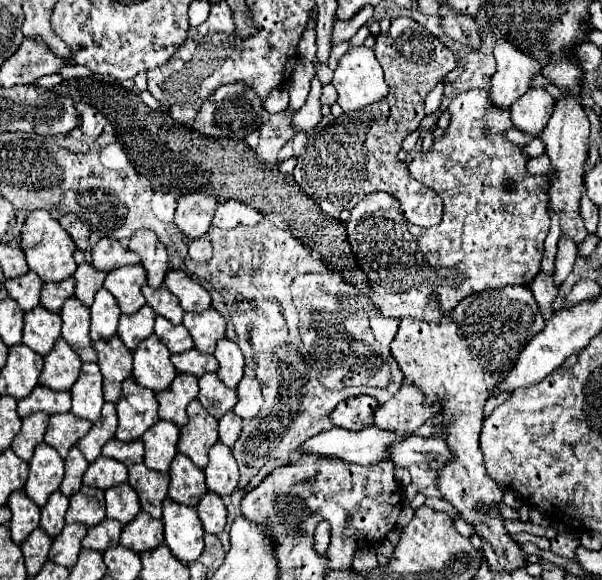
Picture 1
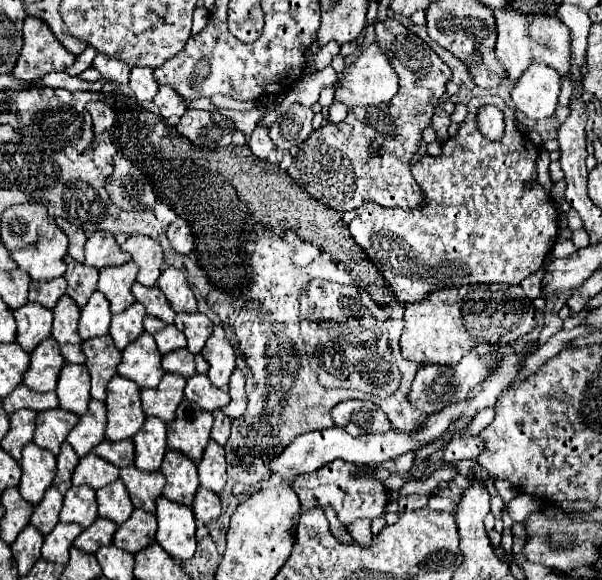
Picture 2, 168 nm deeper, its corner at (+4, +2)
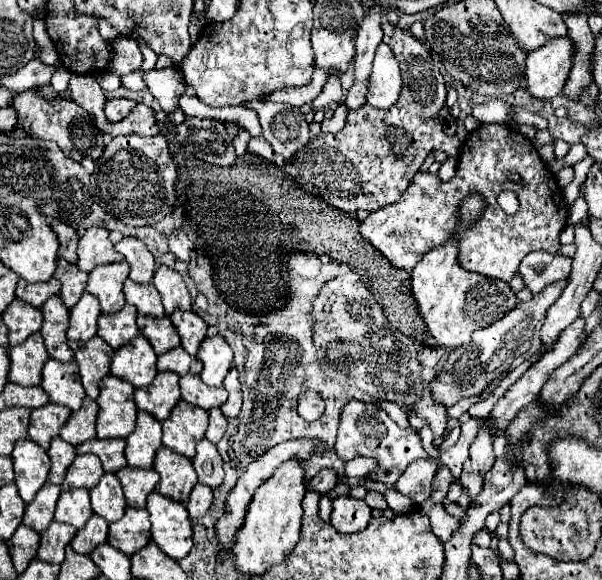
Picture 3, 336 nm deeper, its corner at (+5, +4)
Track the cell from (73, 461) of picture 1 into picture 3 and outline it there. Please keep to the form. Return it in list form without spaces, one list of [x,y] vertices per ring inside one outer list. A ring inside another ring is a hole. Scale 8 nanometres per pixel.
[[[60,437],[52,439],[50,443],[50,449],[48,449],[48,457],[52,461],[52,467],[50,467],[50,473],[48,473],[48,481],[50,483],[56,483],[60,485],[64,481],[64,475],[66,475],[66,467],[74,461],[76,457],[76,451],[72,445],[64,443]]]

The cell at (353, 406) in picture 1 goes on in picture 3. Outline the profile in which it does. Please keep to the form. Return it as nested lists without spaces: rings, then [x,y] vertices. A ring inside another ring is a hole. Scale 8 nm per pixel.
[[[350,401],[340,419],[338,427],[338,439],[336,439],[336,453],[340,459],[350,461],[354,457],[372,457],[378,461],[378,467],[366,475],[370,481],[378,481],[384,485],[392,485],[398,481],[398,477],[406,471],[406,467],[414,459],[428,459],[430,455],[424,451],[420,433],[406,427],[398,427],[384,409],[380,409],[374,403],[362,403],[362,401]]]

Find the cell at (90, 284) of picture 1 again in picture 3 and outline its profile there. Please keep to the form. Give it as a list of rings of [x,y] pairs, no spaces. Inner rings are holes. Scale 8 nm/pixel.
[[[58,259],[56,263],[58,263],[58,267],[54,271],[54,277],[62,283],[60,299],[68,309],[72,309],[78,303],[78,299],[82,297],[84,289],[86,289],[88,275],[84,271],[80,271],[76,265],[66,263],[64,259]]]

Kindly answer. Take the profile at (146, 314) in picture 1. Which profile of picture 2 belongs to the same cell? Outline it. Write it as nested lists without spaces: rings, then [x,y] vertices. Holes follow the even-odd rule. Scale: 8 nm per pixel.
[[[133,303],[127,311],[113,315],[109,335],[113,337],[115,345],[119,351],[123,351],[131,341],[135,341],[145,329],[143,329],[143,319],[145,319],[145,307],[141,303]]]

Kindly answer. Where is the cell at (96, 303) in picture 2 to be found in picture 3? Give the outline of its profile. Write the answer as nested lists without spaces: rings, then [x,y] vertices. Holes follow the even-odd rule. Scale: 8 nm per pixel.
[[[84,293],[80,301],[70,309],[70,325],[66,329],[66,337],[72,341],[88,341],[96,335],[96,323],[100,315],[100,303],[94,295]]]

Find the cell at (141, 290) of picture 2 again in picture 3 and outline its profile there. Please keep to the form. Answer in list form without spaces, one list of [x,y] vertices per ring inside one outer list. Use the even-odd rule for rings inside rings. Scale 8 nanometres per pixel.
[[[134,281],[124,283],[124,297],[126,303],[134,305],[138,309],[138,315],[152,315],[152,317],[164,317],[164,309],[160,303],[160,293],[152,283],[140,285]]]

